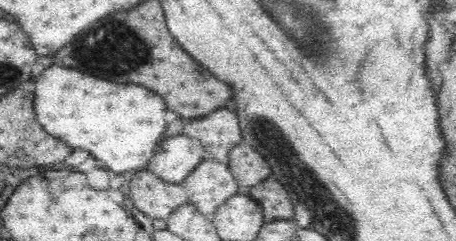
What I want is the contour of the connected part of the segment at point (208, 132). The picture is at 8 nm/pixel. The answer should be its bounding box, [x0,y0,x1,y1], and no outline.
[181,109,242,163]

